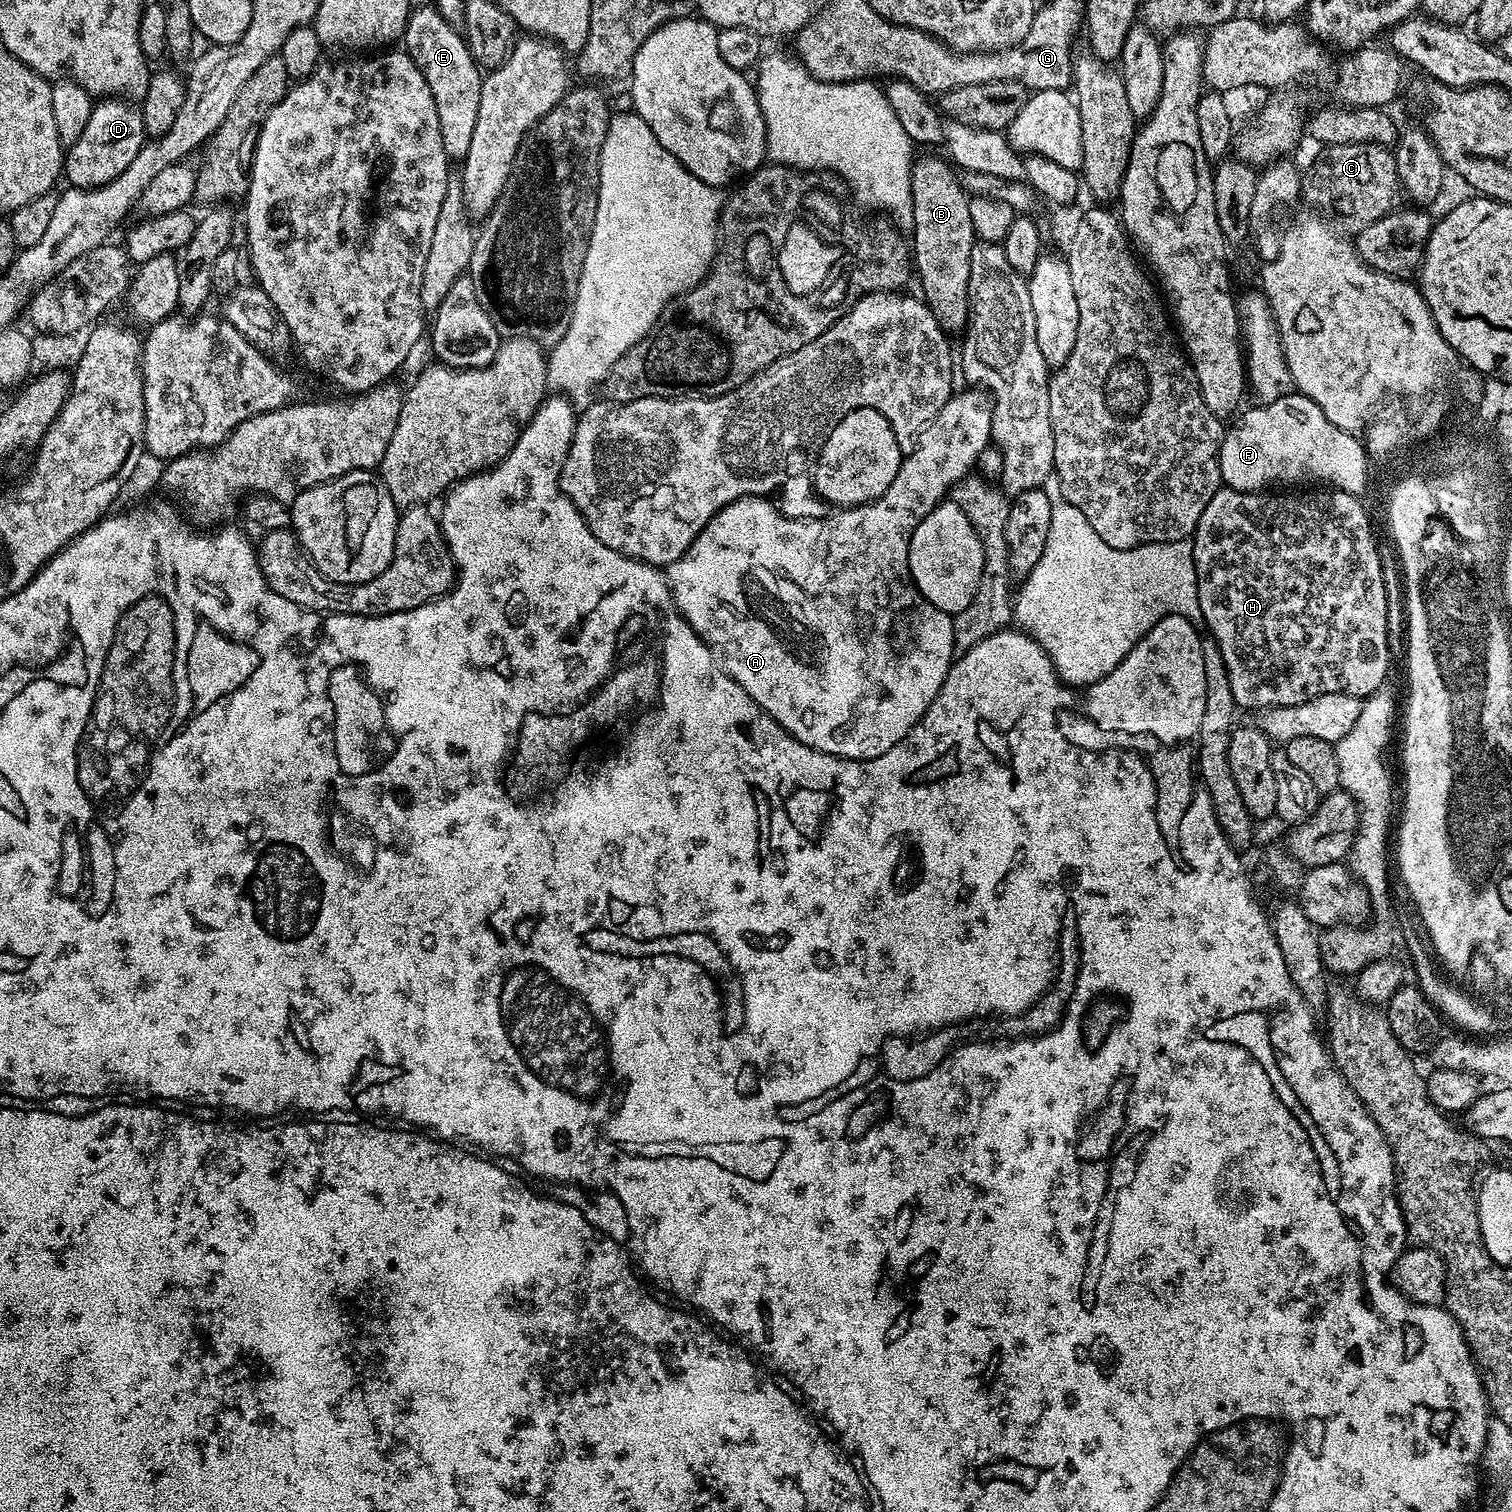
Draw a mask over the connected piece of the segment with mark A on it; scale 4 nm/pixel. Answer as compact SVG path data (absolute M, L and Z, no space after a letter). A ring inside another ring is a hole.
M957 391L952 399L946 402L946 406L942 406L938 415L920 431L911 449L913 452L909 451L903 457L900 469L894 476L894 482L891 482L879 499L833 511L821 520L792 520L784 516L771 499L763 496L743 496L733 504L726 505L721 512L716 512L714 518L710 518L708 525L698 534L698 538L694 538L692 545L684 551L682 558L667 565L666 579L677 610L692 627L694 634L698 634L700 641L712 651L712 657L720 664L720 669L731 680L738 682L738 686L742 686L742 690L746 690L746 694L750 694L754 702L758 702L761 712L770 713L788 733L798 738L801 744L817 748L819 752L840 756L844 760L873 760L886 754L886 750L893 748L907 732L912 731L912 727L920 721L925 710L937 703L945 687L948 670L954 663L952 616L932 605L916 588L908 565L908 547L911 535L918 524L938 507L963 476L969 475L976 468L978 454L982 454L982 450L989 447L992 439L992 401L983 391L967 391ZM816 582L840 582L832 584L836 588L840 586L840 606L836 604L834 610L826 606L828 610L818 608L816 612Z

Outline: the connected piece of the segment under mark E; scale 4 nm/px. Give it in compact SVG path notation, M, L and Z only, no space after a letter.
M413 7L408 14L408 25L402 37L403 51L422 70L422 78L426 78L426 86L430 86L430 94L434 94L434 106L438 110L438 126L442 130L442 146L446 150L449 161L463 161L470 150L470 142L474 138L474 125L478 122L478 98L482 94L482 69L470 54L461 29L451 24L437 8Z

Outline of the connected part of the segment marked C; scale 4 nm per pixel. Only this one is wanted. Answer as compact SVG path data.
M1347 144L1328 146L1302 176L1302 196L1320 208L1328 208L1340 200L1340 208L1352 216L1357 229L1378 222L1401 203L1402 187L1395 170L1395 158L1383 144Z

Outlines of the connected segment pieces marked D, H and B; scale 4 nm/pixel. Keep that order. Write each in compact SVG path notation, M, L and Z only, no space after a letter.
M104 98L93 107L90 122L82 129L82 134L64 153L63 179L74 188L97 188L114 182L146 143L146 133L142 114L135 103L124 98Z
M1222 486L1222 487L1220 487L1220 489L1218 489L1218 491L1216 491L1216 493L1215 493L1215 494L1214 494L1214 498L1210 498L1210 502L1206 502L1206 510L1202 510L1202 518L1198 518L1198 526L1197 526L1197 527L1196 527L1196 530L1195 530L1195 532L1193 532L1193 533L1192 533L1192 535L1191 535L1191 537L1190 537L1190 543L1191 543L1191 546L1192 546L1192 557L1193 557L1193 558L1194 558L1194 570L1195 570L1195 571L1196 571L1196 597L1197 597L1197 598L1198 598L1198 602L1199 602L1199 603L1200 603L1200 620L1201 620L1201 621L1202 621L1202 624L1205 624L1205 626L1206 626L1206 627L1208 627L1208 628L1209 628L1209 630L1210 630L1210 631L1212 631L1212 632L1209 632L1209 633L1210 633L1210 636L1211 636L1211 639L1213 639L1213 640L1215 640L1215 641L1216 641L1216 645L1217 645L1217 646L1218 646L1218 650L1219 650L1219 651L1220 651L1220 653L1221 653L1221 654L1222 654L1222 662L1226 662L1226 670L1227 670L1227 671L1228 671L1228 677L1229 677L1229 678L1230 678L1230 690L1234 690L1234 702L1235 702L1235 703L1236 703L1236 706L1237 706L1237 709L1240 709L1240 710L1244 710L1244 708L1256 708L1256 709L1255 709L1255 710L1263 710L1263 709L1265 709L1265 708L1285 708L1285 707L1286 707L1286 706L1298 706L1298 705L1299 705L1299 704L1301 704L1301 703L1302 703L1302 702L1310 702L1310 698L1318 698L1318 697L1319 697L1319 696L1321 696L1321 695L1322 695L1322 694L1350 694L1350 695L1351 695L1351 696L1359 696L1359 697L1361 697L1361 698L1367 698L1367 697L1370 697L1370 696L1373 696L1373 694L1375 694L1375 692L1378 692L1378 691L1381 691L1381 689L1383 689L1383 688L1384 688L1384 687L1385 687L1385 684L1384 684L1384 679L1386 679L1386 678L1387 678L1387 676L1388 676L1388 660L1389 660L1389 661L1390 661L1390 653L1389 653L1389 650L1388 650L1388 614L1387 614L1387 598L1386 598L1386 586L1384 586L1384 585L1383 585L1383 578L1382 578L1382 566L1380 566L1380 565L1379 565L1379 556L1378 556L1378 550L1377 550L1377 549L1376 549L1376 544L1377 544L1377 541L1378 541L1378 540L1377 540L1377 537L1376 537L1376 536L1374 536L1374 537L1372 537L1372 524L1371 524L1371 522L1370 522L1370 521L1368 521L1368 512L1367 512L1367 510L1366 510L1366 509L1364 509L1364 508L1363 508L1363 506L1362 506L1362 505L1360 505L1360 503L1361 503L1361 501L1360 501L1360 500L1359 500L1359 499L1357 499L1357 497L1354 497L1354 496L1352 496L1352 495L1350 495L1350 493L1349 493L1349 492L1338 492L1338 491L1335 491L1335 490L1320 490L1320 491L1324 491L1324 492L1300 492L1300 491L1304 491L1304 490L1288 490L1288 491L1285 491L1285 492L1288 492L1288 493L1286 493L1286 494L1285 494L1285 496L1268 496L1268 495L1272 495L1272 494L1265 494L1265 493L1264 493L1264 492L1263 492L1263 491L1258 491L1258 492L1240 492L1240 491L1239 491L1239 490L1237 490L1237 488L1230 488L1230 487L1227 487L1227 486Z
M917 155L912 161L910 255L918 280L920 276L920 288L924 291L922 299L934 314L940 329L946 334L960 334L968 327L970 254L978 241L974 222L970 222L970 197L953 165L944 160Z

